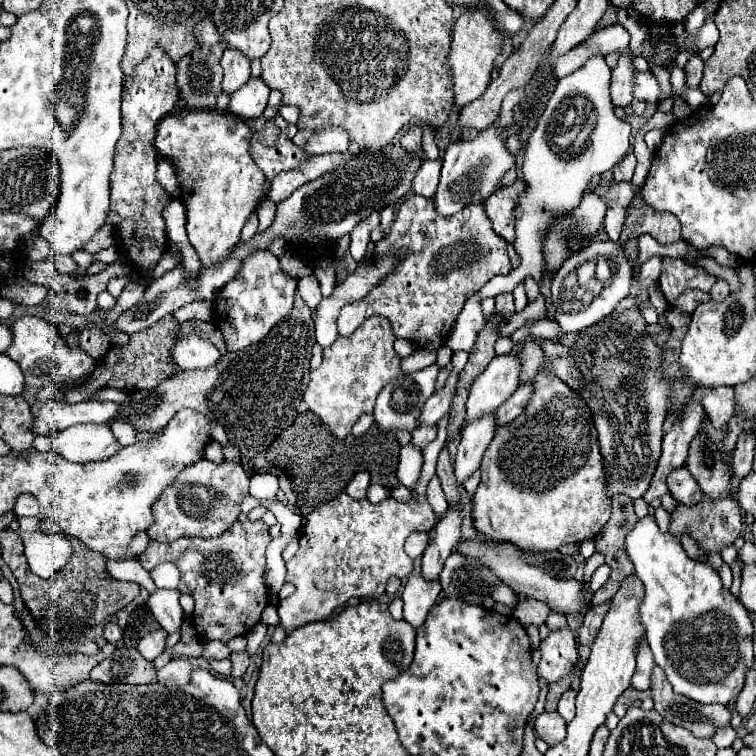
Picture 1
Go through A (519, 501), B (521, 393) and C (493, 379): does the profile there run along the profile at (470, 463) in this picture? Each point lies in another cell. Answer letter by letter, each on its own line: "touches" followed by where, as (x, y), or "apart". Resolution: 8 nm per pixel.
A: touches (487, 447)
B: touches (493, 420)
C: touches (476, 419)

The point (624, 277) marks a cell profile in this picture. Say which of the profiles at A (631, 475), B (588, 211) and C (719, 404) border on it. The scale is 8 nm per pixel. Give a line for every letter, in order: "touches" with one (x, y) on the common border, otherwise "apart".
A: touches (594, 324)
B: touches (570, 255)
C: apart

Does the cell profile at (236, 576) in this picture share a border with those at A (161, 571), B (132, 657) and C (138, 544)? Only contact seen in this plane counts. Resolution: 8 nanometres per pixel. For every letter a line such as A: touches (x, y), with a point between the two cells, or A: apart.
A: touches (176, 567)
B: apart
C: touches (145, 549)

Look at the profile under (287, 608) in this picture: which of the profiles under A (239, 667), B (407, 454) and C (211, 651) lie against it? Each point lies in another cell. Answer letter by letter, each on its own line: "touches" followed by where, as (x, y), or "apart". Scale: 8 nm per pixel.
A: apart
B: touches (420, 468)
C: apart

